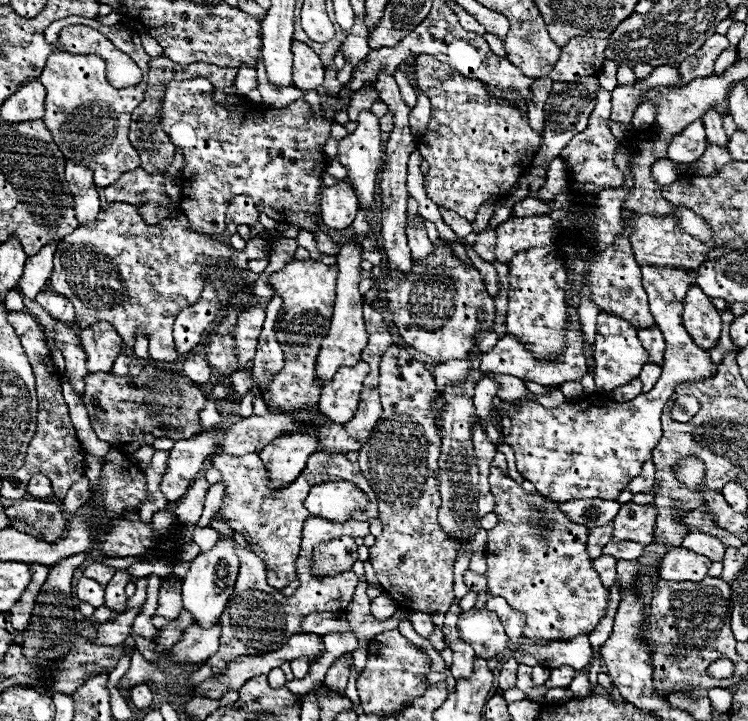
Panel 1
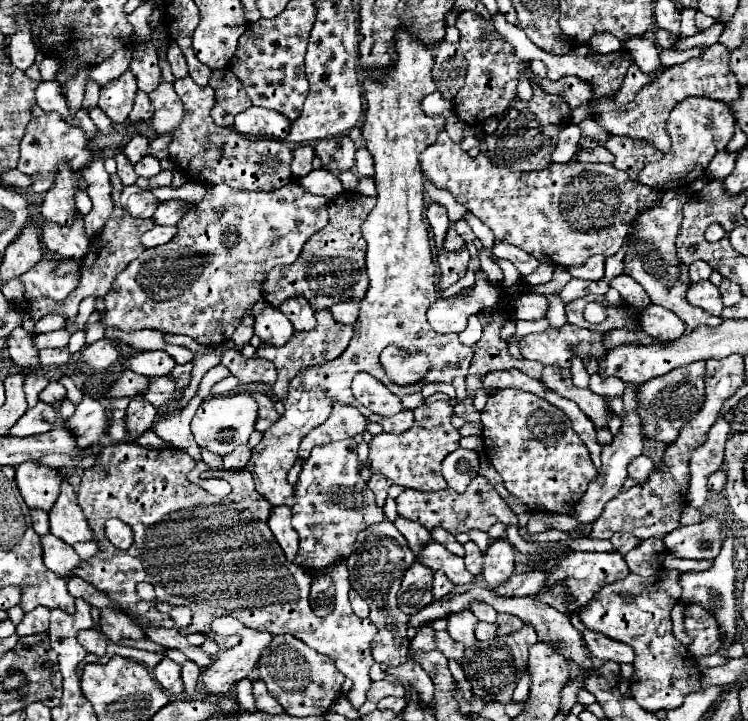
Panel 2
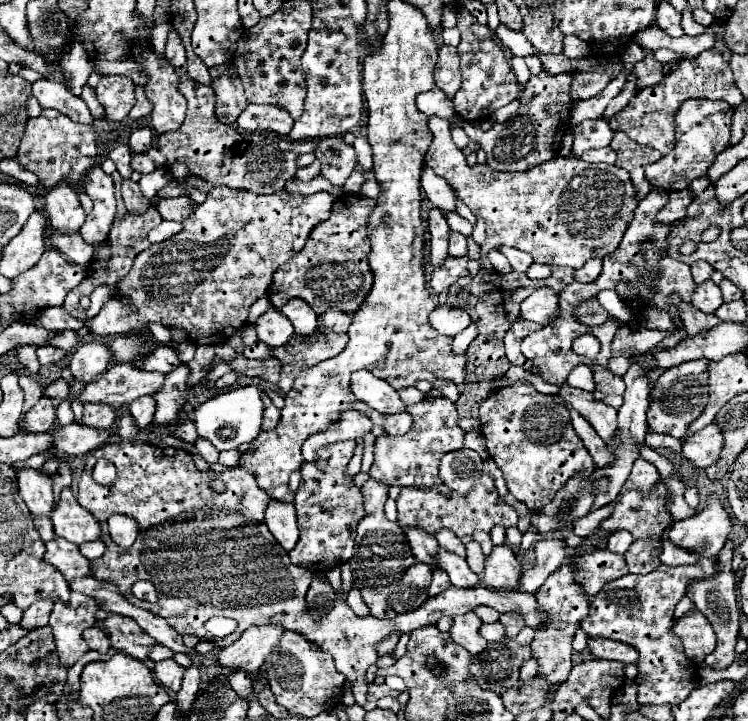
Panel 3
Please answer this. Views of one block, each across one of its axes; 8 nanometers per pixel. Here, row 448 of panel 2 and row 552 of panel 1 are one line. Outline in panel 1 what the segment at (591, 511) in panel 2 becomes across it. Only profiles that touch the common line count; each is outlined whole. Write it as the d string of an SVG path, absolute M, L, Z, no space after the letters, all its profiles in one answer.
M610 542L610 546L604 546L602 554L614 556L616 560L636 560L642 556L644 546L638 542Z

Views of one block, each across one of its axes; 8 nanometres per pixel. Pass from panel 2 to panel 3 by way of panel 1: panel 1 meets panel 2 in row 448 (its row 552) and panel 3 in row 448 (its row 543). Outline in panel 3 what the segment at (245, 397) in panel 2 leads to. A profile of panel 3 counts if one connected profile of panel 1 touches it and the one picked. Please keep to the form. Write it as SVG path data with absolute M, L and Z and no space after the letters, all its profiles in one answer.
M250 384L250 386L232 388L200 404L194 412L194 426L198 430L198 436L208 438L218 450L234 450L240 444L252 442L260 434L262 416L264 416L264 404L260 398L260 390L258 386Z

